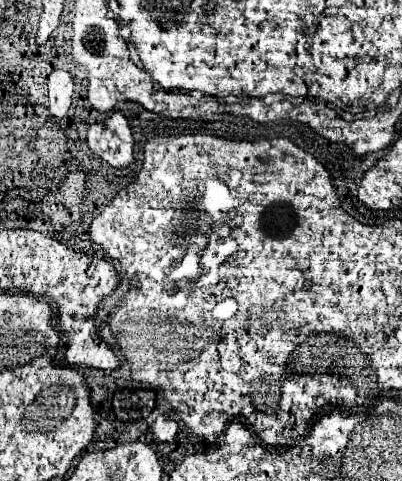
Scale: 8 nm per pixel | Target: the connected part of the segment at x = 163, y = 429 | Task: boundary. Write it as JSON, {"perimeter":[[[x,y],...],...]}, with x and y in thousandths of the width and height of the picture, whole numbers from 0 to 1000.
{"perimeter":[[[398,863],[398,867],[383,875],[378,896],[383,896],[383,909],[388,909],[393,917],[428,917],[428,913],[438,909],[443,884],[438,884],[438,875],[433,875],[433,871]]]}

